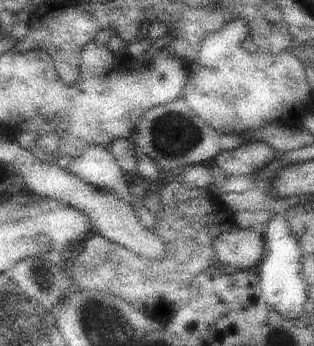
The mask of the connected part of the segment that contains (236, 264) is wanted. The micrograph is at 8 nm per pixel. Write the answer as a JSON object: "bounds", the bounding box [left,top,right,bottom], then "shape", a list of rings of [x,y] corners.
{"bounds":[214,229,264,271],"shape":[[[236,229],[236,231],[228,231],[228,233],[220,233],[220,237],[214,239],[214,251],[220,259],[220,263],[228,269],[228,271],[260,271],[260,261],[264,259],[264,237],[252,229]]]}

